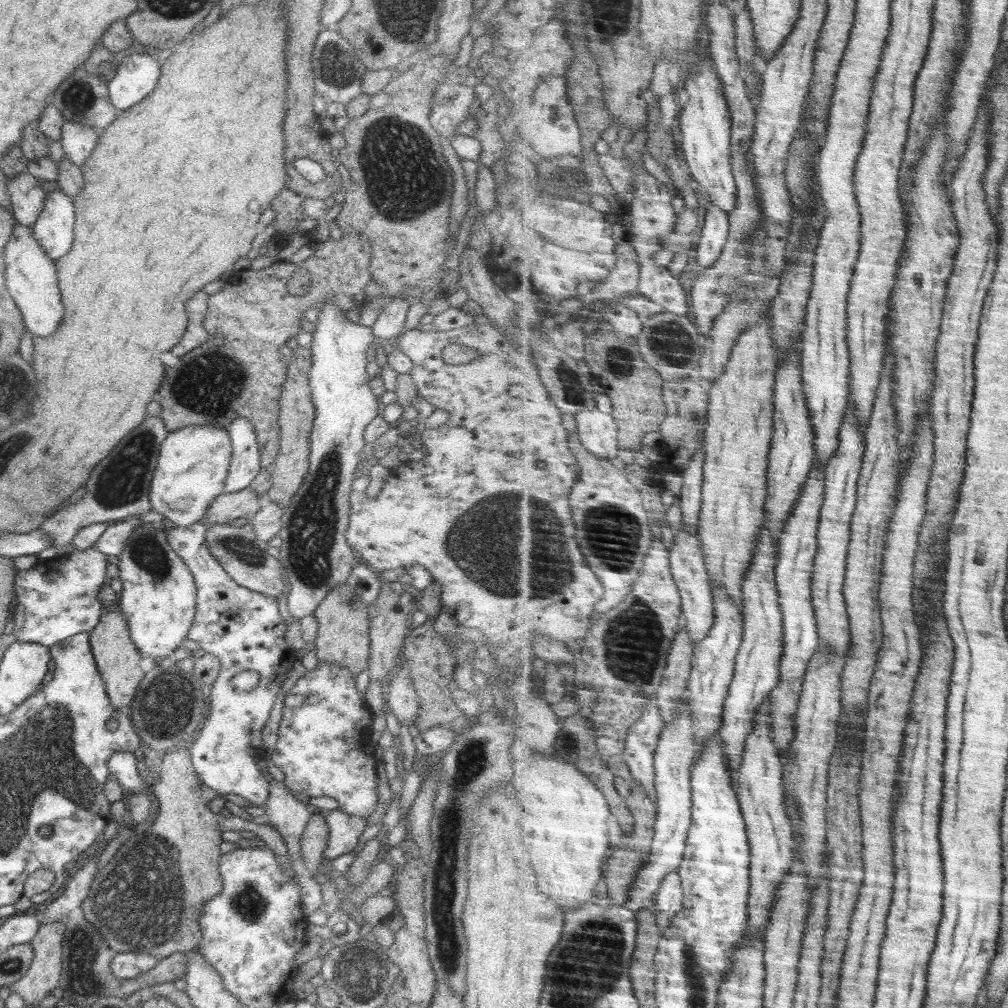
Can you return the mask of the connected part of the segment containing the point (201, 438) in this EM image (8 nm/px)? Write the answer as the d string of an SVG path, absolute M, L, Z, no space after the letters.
M200 424L169 431L160 445L157 465L153 472L149 501L151 509L164 516L164 522L188 526L199 522L207 506L224 493L225 480L233 448L224 429Z

